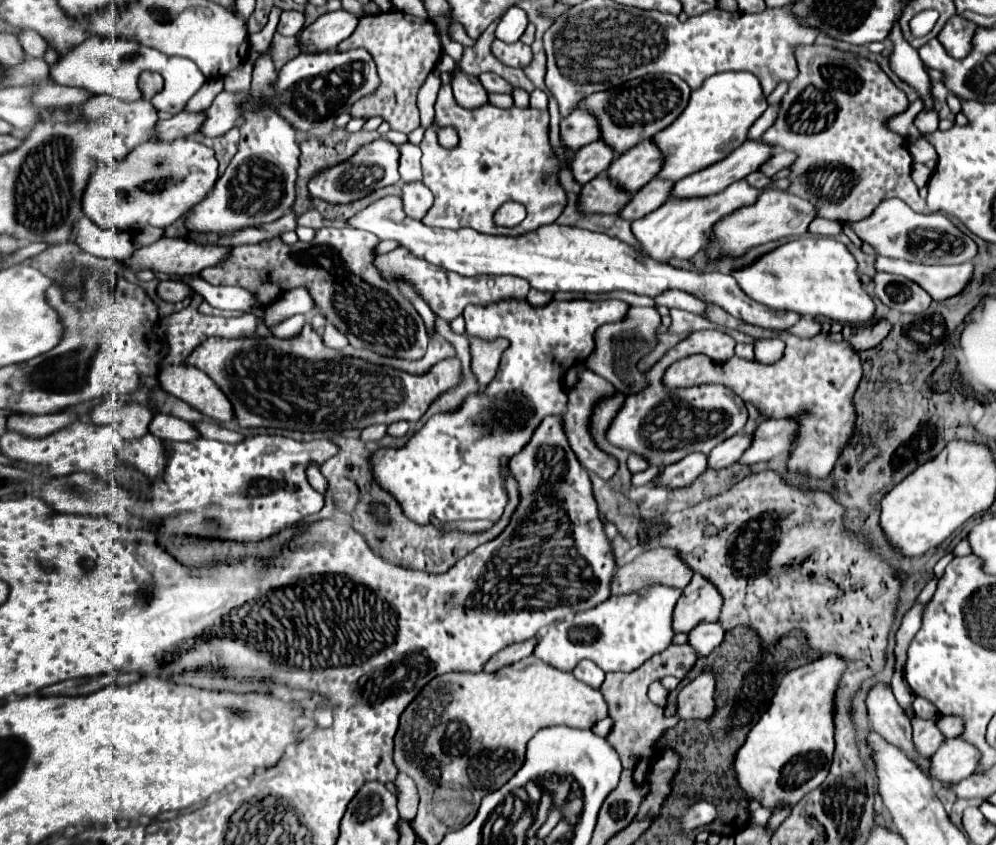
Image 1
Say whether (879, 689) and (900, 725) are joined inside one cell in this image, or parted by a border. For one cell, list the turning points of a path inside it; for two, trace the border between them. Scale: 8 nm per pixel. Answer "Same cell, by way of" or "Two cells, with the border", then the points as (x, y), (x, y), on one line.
Same cell, by way of (892, 706)

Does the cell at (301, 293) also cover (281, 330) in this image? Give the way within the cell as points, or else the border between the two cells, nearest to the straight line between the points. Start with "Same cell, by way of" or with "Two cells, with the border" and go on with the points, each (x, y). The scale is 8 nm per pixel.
Two cells, with the border (269, 327), (297, 313), (308, 317)

